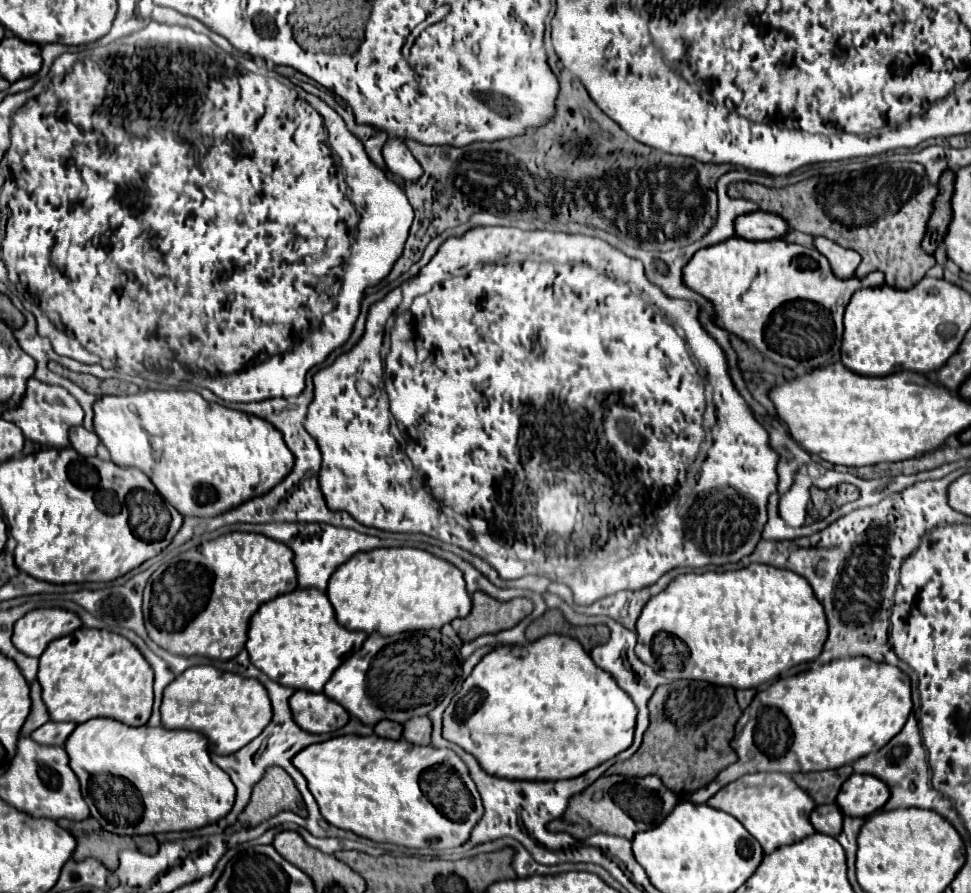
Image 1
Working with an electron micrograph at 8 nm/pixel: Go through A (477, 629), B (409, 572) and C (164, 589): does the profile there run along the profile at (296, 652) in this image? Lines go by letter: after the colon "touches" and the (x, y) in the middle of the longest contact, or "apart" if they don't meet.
A: apart
B: touches (337, 618)
C: touches (257, 610)

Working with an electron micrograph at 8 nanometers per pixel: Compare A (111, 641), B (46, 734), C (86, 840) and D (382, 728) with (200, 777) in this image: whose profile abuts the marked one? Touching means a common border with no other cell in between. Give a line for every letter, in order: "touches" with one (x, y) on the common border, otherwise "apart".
A: touches (113, 719)
B: touches (69, 736)
C: touches (106, 829)
D: apart

